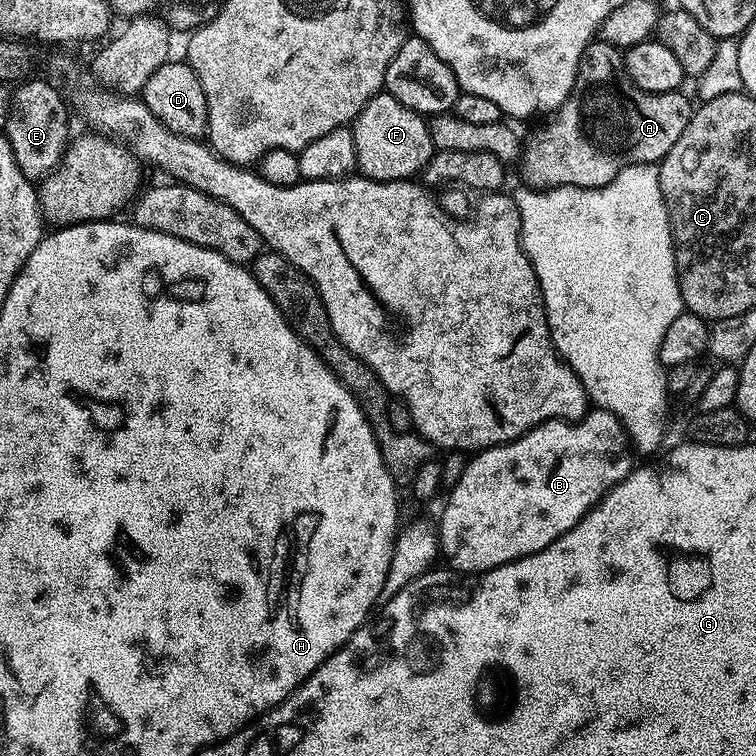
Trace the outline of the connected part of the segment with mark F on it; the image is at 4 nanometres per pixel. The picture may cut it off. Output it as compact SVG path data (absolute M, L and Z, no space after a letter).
M379 92L350 125L359 175L370 180L412 180L423 173L434 151L428 120L421 113L402 106L398 98Z

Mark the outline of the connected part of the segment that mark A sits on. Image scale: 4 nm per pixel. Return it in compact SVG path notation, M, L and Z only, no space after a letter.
M597 38L586 46L578 62L578 95L573 94L562 107L551 113L550 119L522 144L518 161L520 176L529 188L605 188L617 174L631 164L659 165L664 155L678 142L686 122L694 111L683 91L644 92L629 78L624 68L624 52L610 42Z

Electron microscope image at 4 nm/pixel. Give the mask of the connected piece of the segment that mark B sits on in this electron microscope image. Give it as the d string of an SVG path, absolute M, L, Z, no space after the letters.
M593 407L585 412L579 422L571 420L548 420L545 424L539 424L537 428L531 428L525 436L519 436L511 444L499 444L493 448L483 449L471 457L458 482L447 493L448 501L444 504L444 513L438 519L438 535L440 538L440 550L443 559L448 559L453 569L461 574L479 574L490 568L497 568L503 564L514 562L518 558L526 558L535 552L546 550L562 534L566 534L574 525L585 516L591 508L596 507L605 494L616 484L620 484L628 476L634 467L634 448L630 443L630 437L620 424L620 419L610 414L604 408Z

